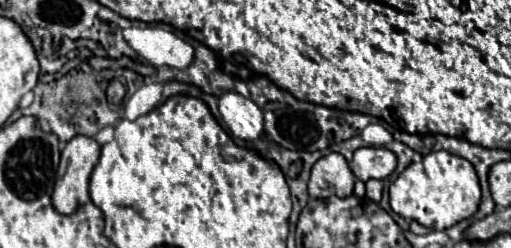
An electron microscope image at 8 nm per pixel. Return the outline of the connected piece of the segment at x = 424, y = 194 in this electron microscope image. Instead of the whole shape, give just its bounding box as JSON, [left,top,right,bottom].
[389,152,481,230]

